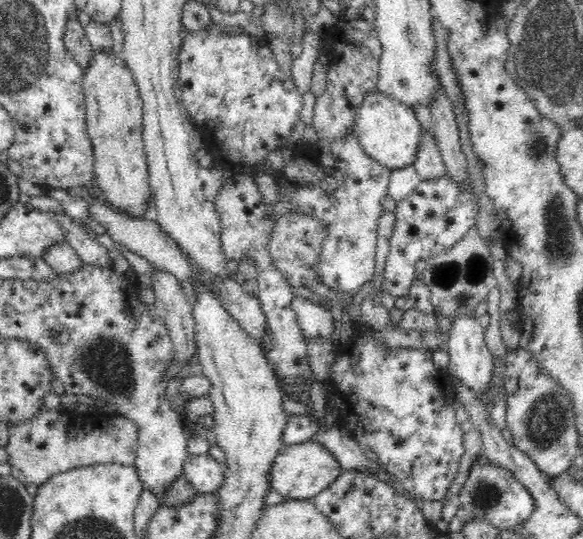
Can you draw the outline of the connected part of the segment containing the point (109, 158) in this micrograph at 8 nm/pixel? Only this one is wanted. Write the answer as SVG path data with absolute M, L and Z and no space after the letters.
M94 50L90 65L84 73L82 81L85 95L87 134L93 145L94 175L96 183L103 191L104 202L114 205L127 215L148 217L152 210L148 208L148 198L152 196L149 182L148 158L143 144L143 101L135 78L125 62L113 50Z

